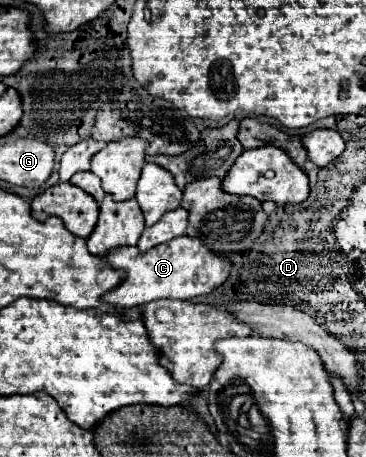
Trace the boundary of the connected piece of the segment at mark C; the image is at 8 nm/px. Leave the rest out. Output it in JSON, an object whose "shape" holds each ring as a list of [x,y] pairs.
{"shape":[[[189,236],[159,244],[147,252],[141,252],[137,246],[115,248],[115,252],[109,252],[105,258],[115,270],[123,270],[127,274],[127,278],[115,290],[103,296],[105,302],[121,308],[141,306],[159,298],[191,300],[197,296],[205,296],[225,284],[231,272],[231,260],[213,254],[199,238]]]}

